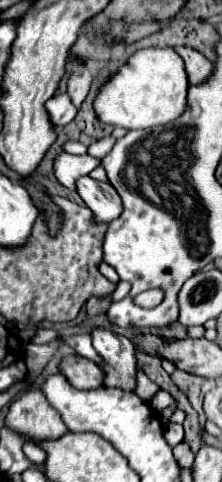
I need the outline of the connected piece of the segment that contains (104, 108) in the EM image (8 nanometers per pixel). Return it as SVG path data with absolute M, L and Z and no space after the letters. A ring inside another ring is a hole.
M141 49L101 87L95 99L99 121L125 129L147 129L171 123L187 109L189 81L183 59L173 49Z

